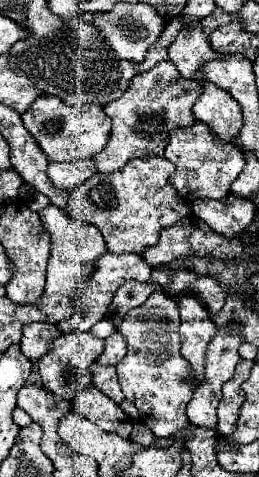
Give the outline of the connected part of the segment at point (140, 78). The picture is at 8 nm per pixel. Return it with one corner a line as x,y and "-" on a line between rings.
170,60
158,62
152,70
138,74
124,96
104,106
106,116
112,120
112,132
104,150
92,156
98,172
116,172
132,158
162,156
168,132
174,128
188,128
196,122
192,106
198,96
200,84
196,80
184,80

